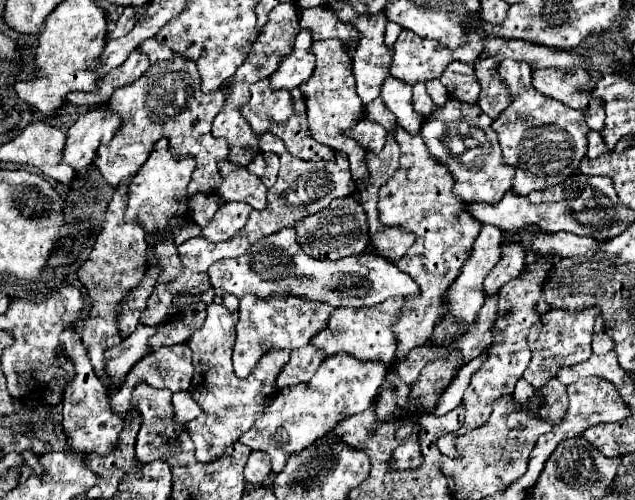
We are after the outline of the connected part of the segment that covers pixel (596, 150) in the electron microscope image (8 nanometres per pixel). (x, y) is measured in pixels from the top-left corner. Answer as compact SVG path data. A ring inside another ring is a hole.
M591 130L591 132L589 132L589 158L599 158L599 156L605 154L605 152L609 154L611 150L607 148L607 144L605 144L601 132Z

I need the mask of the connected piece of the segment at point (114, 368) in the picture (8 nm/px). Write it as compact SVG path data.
M139 324L135 328L135 332L123 340L123 344L109 348L107 356L105 356L107 372L111 372L111 376L115 376L115 380L125 378L127 372L147 354L147 350L149 350L147 342L155 332L157 330L153 326Z

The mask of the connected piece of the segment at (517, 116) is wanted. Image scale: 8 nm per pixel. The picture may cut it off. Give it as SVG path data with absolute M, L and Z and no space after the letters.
M505 60L499 64L499 78L509 88L511 104L493 120L491 128L499 136L503 150L503 162L515 168L511 192L527 196L529 188L555 186L577 172L579 162L587 156L587 132L585 110L573 110L555 100L541 96L531 82L531 68L521 62Z

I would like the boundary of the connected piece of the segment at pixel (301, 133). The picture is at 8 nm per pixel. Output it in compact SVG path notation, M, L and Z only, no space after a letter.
M293 88L291 96L295 104L295 112L291 120L283 124L275 124L275 128L269 128L269 132L279 136L285 142L287 150L293 156L299 156L301 160L333 160L335 158L333 150L327 148L325 144L319 144L307 128L307 104L303 100L301 90Z

